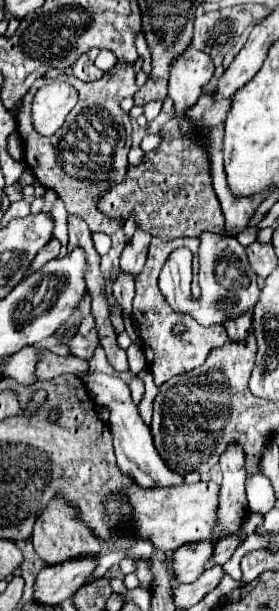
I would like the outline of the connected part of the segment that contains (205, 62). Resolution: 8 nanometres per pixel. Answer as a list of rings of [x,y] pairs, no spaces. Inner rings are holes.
[[[188,46],[169,69],[168,96],[174,100],[176,114],[182,118],[190,106],[200,98],[202,86],[212,78],[214,64],[208,54]]]

